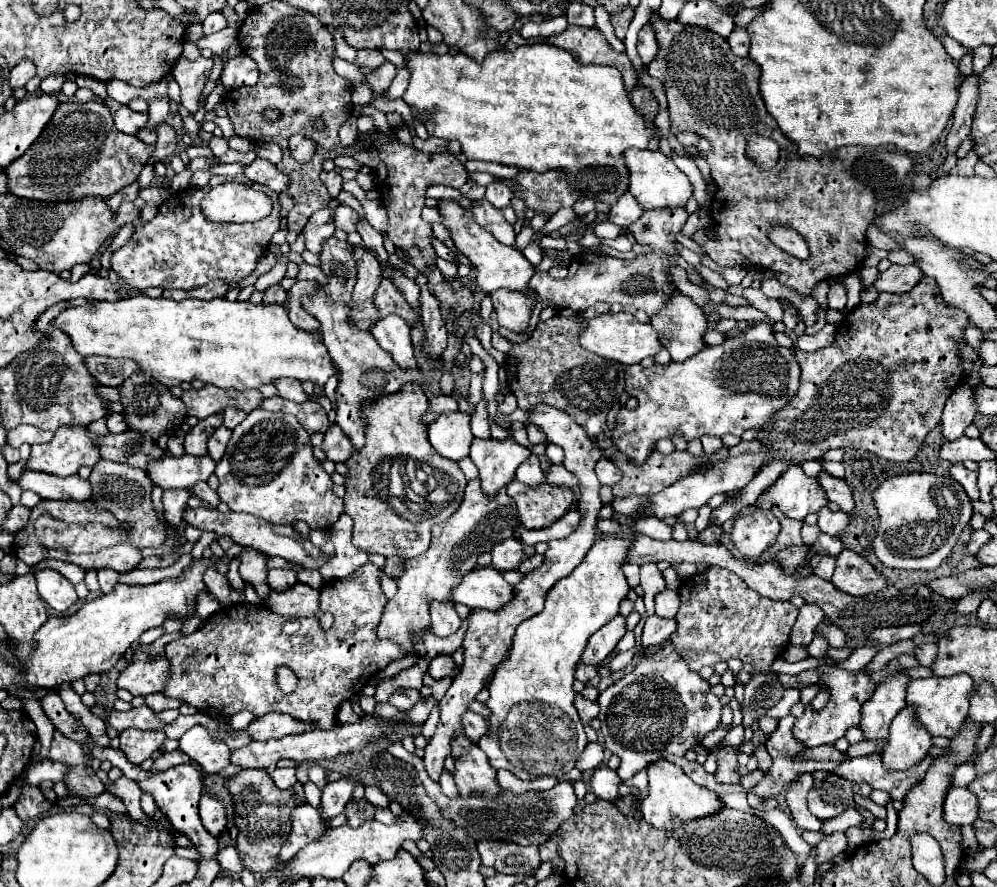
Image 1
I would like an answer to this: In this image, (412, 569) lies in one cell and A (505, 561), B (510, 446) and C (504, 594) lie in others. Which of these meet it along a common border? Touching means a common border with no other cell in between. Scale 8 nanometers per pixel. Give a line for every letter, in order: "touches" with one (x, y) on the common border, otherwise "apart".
A: touches (500, 542)
B: touches (487, 493)
C: touches (459, 584)

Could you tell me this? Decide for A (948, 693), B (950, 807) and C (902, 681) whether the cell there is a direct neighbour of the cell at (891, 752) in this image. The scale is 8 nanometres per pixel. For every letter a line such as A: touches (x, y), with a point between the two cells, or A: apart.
A: touches (918, 720)
B: apart
C: touches (892, 720)

